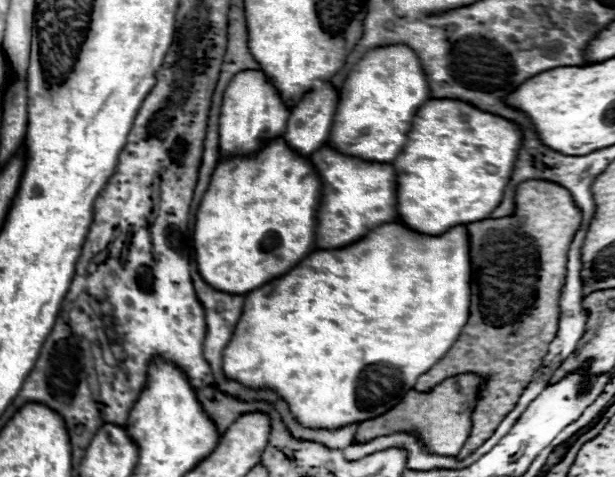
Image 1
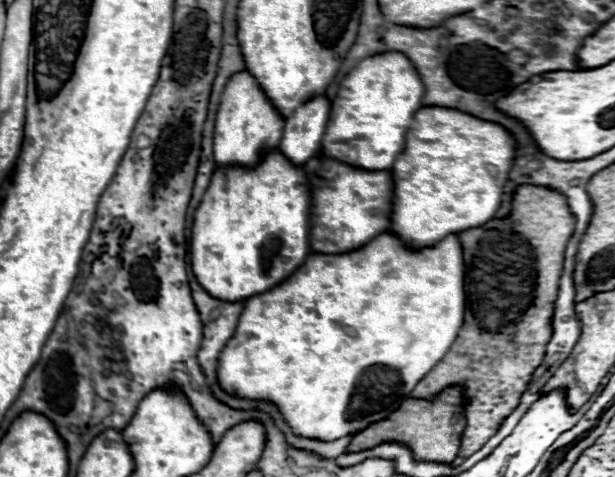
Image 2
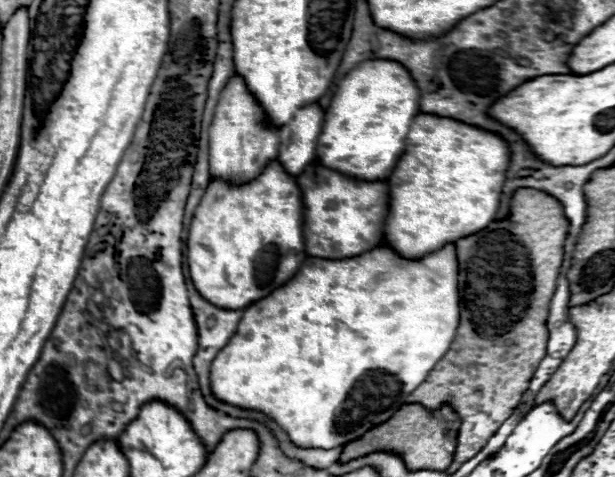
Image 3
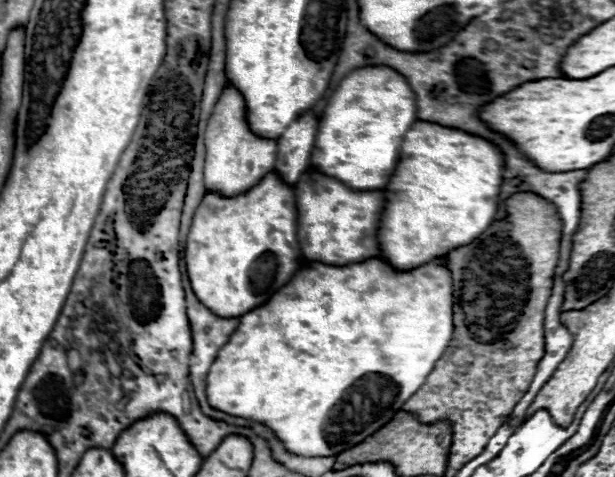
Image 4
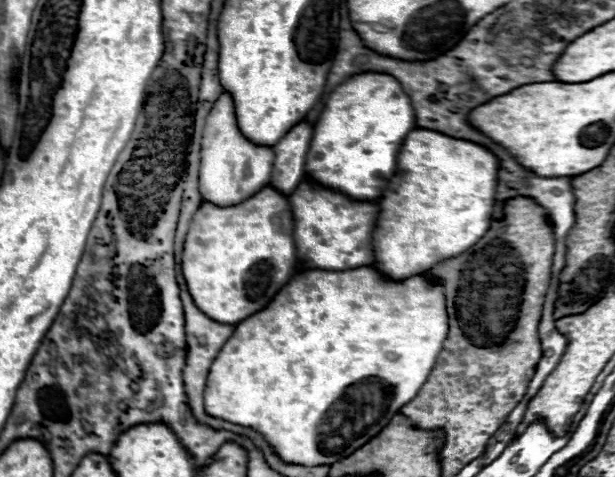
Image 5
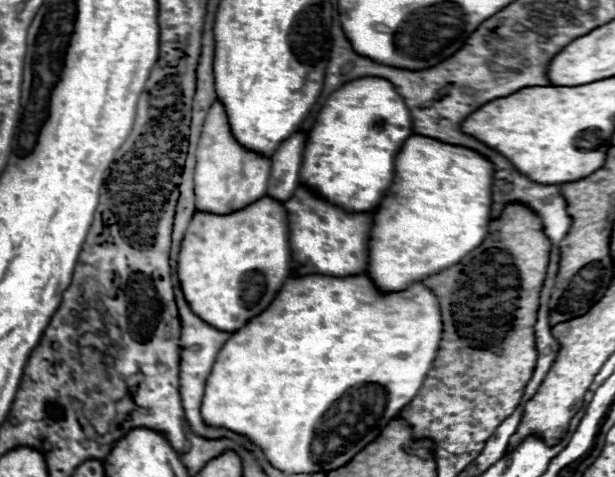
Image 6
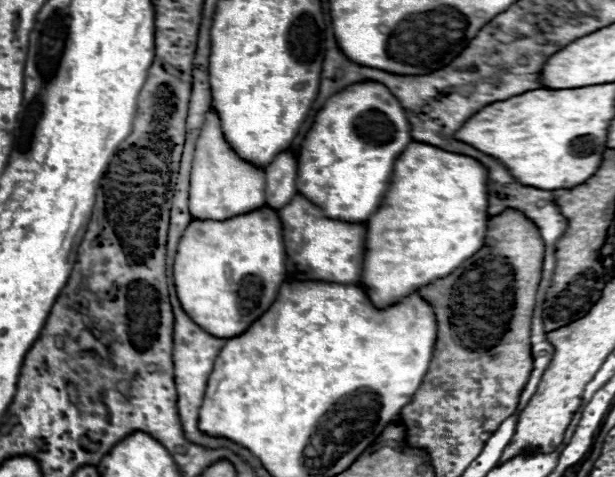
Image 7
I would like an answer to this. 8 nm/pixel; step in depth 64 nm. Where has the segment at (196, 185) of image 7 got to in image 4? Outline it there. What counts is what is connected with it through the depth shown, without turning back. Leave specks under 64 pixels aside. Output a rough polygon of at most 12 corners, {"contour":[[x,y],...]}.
{"contour":[[228,84],[206,126],[204,184],[246,192],[276,162]]}

